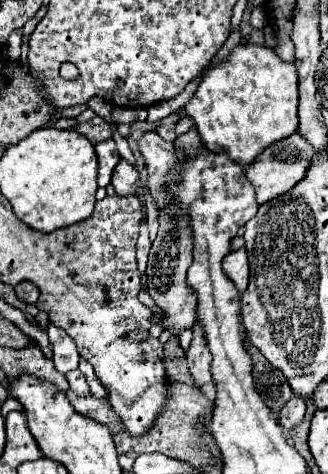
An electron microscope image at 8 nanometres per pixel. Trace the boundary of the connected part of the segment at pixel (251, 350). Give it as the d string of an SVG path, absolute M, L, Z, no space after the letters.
M245 343L247 353L253 359L253 383L257 393L261 395L261 399L265 401L267 407L271 407L273 411L279 411L283 407L283 403L287 403L287 399L291 399L293 391L285 379L285 375L281 371L277 371L263 355L257 347L253 347L251 343Z

